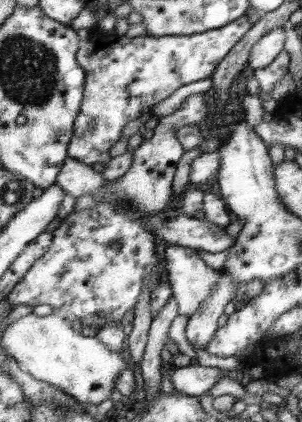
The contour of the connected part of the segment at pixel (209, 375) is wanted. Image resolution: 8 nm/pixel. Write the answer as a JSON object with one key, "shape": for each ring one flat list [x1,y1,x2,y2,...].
{"shape":[[200,364,171,366,169,374,174,388,186,395,196,397,207,394,213,385,224,377,224,373,219,368,209,368]]}

